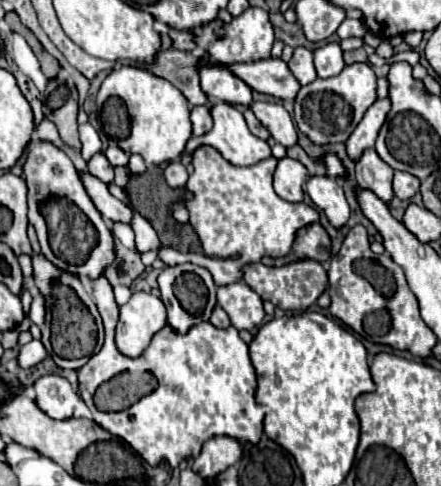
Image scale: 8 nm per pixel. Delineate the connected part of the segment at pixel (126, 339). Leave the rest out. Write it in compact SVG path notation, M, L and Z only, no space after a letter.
M135 292L127 304L119 310L119 322L117 322L117 334L115 342L117 348L125 356L139 356L151 342L151 338L165 328L167 316L165 316L165 304L161 298L147 294L147 292Z

